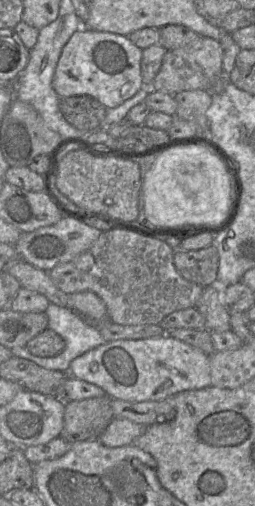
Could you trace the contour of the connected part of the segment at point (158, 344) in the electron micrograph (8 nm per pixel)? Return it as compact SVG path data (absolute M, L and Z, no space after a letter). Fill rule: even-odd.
M164 334L105 342L75 358L68 376L99 386L112 399L160 401L183 391L212 386L209 359L199 348Z

